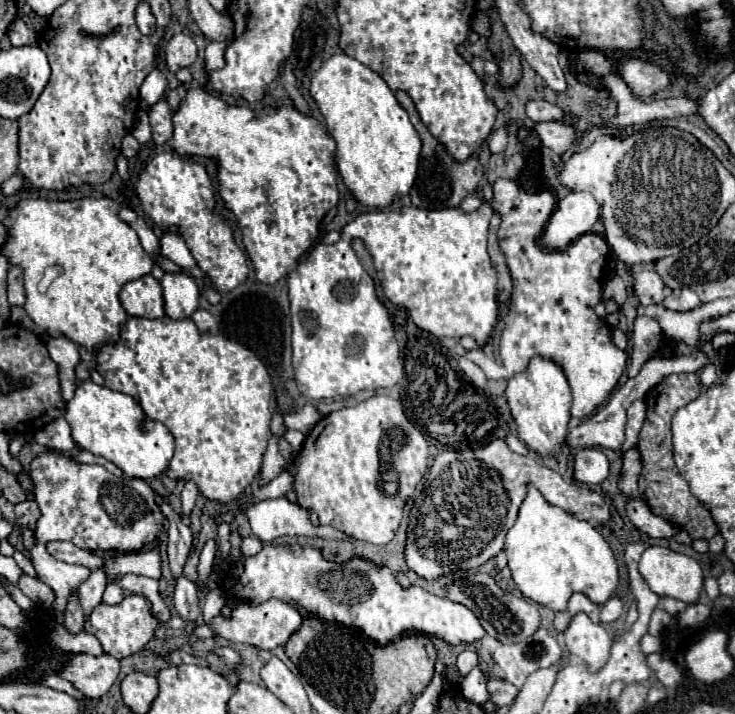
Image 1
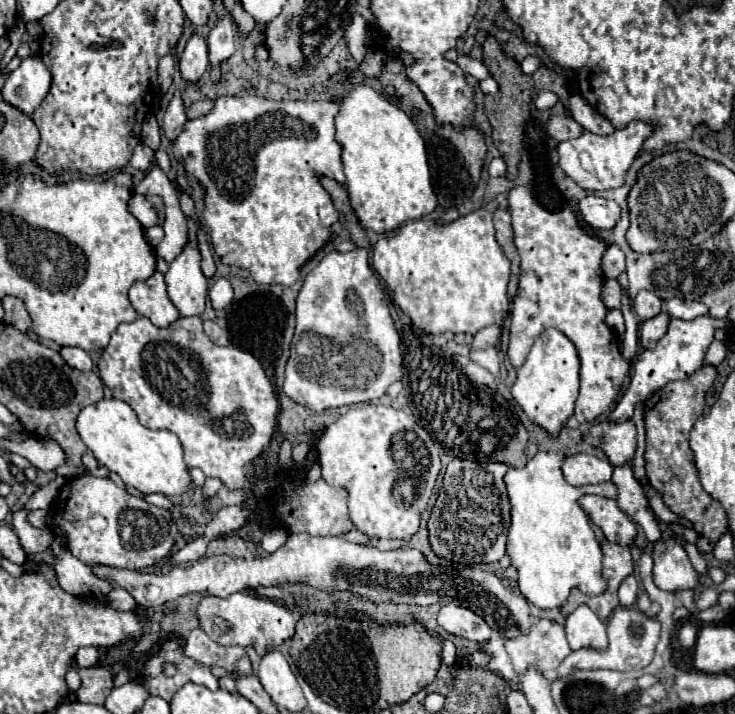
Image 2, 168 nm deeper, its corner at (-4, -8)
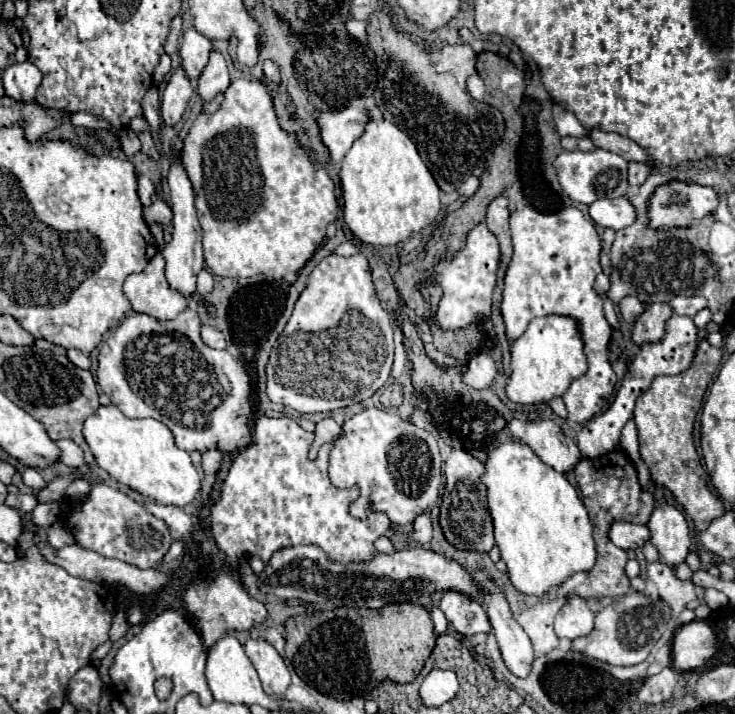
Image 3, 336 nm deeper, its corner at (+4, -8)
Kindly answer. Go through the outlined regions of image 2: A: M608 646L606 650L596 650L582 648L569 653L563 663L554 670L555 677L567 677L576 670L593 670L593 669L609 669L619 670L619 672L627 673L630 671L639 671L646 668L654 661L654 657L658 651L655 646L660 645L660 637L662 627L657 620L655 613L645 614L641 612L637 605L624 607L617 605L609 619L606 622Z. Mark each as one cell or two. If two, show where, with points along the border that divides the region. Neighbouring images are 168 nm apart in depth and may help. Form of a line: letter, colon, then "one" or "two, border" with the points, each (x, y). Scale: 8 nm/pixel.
A: one

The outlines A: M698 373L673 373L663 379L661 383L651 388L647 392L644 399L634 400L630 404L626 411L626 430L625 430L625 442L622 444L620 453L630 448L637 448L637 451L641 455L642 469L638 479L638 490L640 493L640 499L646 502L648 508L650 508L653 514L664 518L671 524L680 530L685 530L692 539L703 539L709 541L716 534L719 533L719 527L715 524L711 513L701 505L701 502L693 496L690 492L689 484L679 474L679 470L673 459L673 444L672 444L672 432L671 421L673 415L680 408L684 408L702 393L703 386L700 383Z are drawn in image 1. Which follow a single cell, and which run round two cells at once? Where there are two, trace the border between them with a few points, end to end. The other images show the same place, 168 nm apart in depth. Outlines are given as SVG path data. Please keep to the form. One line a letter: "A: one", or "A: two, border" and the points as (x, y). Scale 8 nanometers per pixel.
A: two, border (644, 399), (646, 414), (638, 432), (636, 447)

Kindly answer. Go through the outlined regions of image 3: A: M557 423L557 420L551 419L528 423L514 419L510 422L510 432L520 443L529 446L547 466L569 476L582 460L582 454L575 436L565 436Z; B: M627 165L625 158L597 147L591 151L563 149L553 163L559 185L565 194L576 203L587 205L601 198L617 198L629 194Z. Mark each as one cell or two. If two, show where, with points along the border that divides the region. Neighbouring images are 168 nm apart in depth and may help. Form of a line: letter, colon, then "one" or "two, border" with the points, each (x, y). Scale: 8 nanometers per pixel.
A: one
B: one

